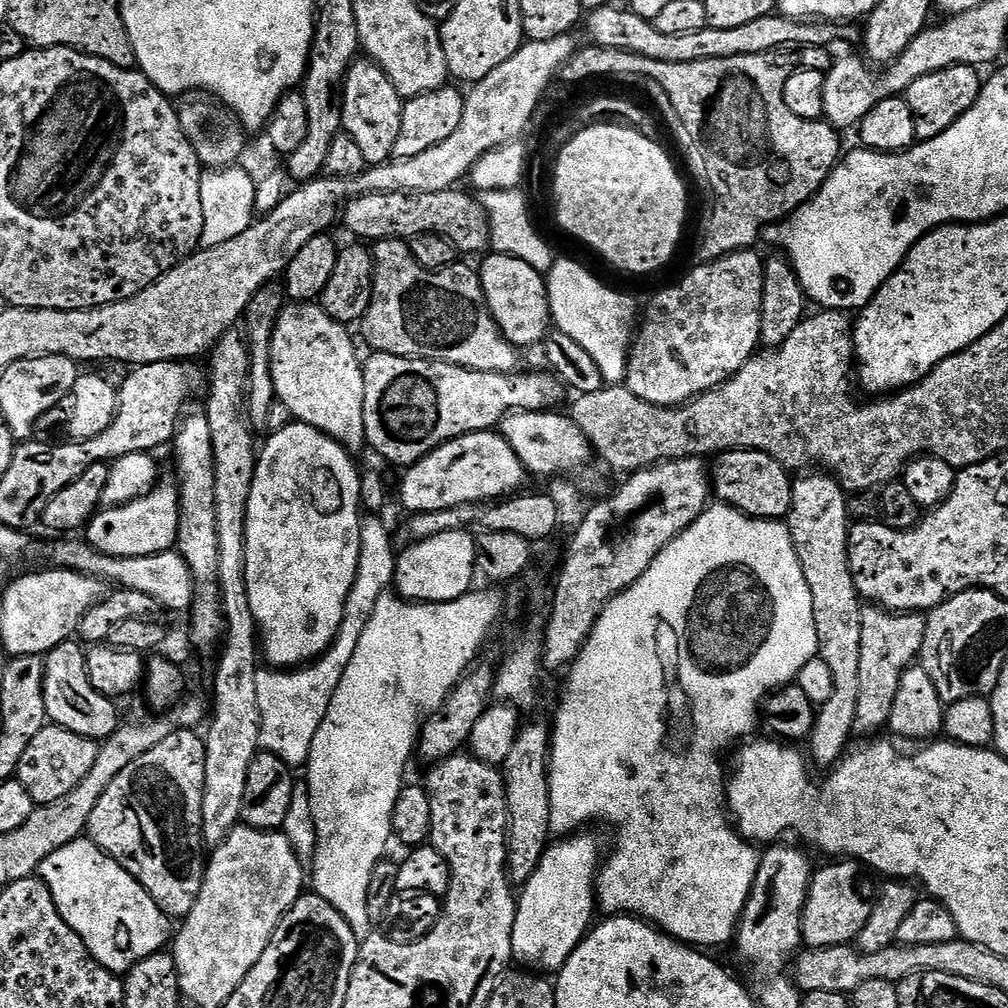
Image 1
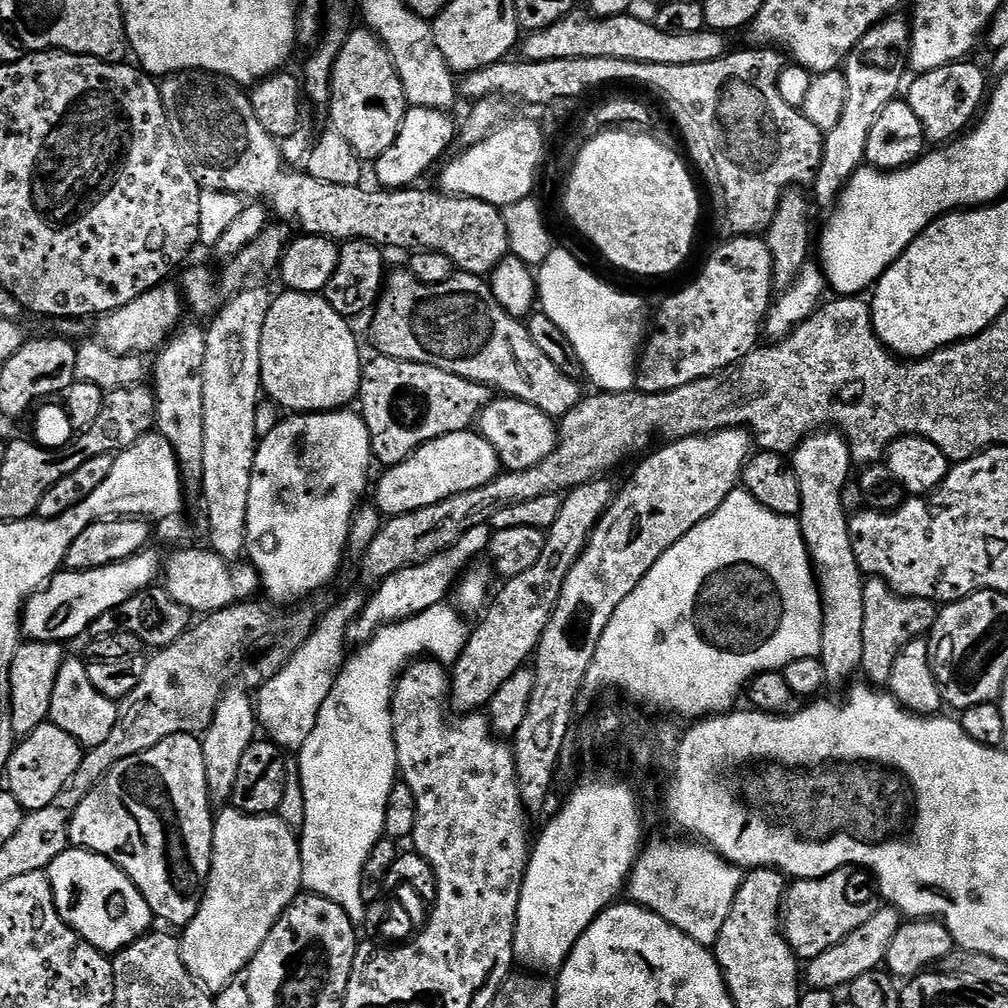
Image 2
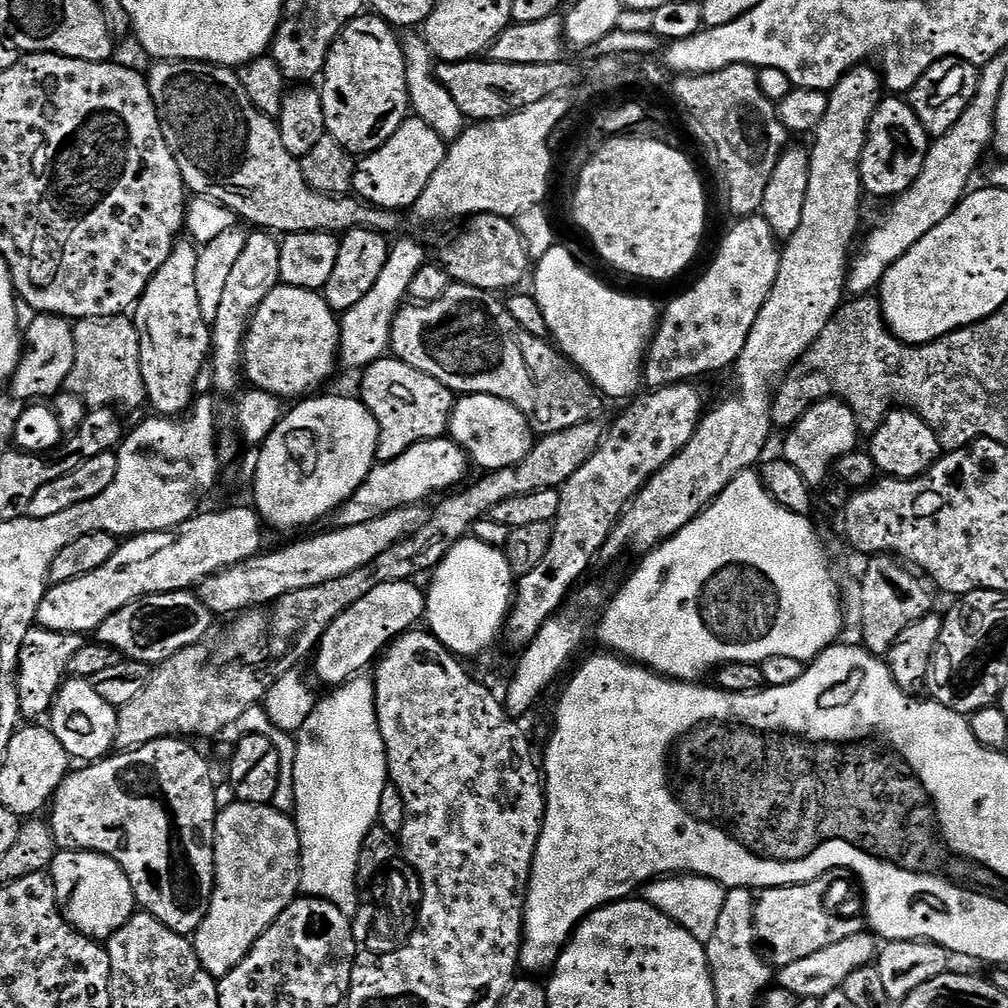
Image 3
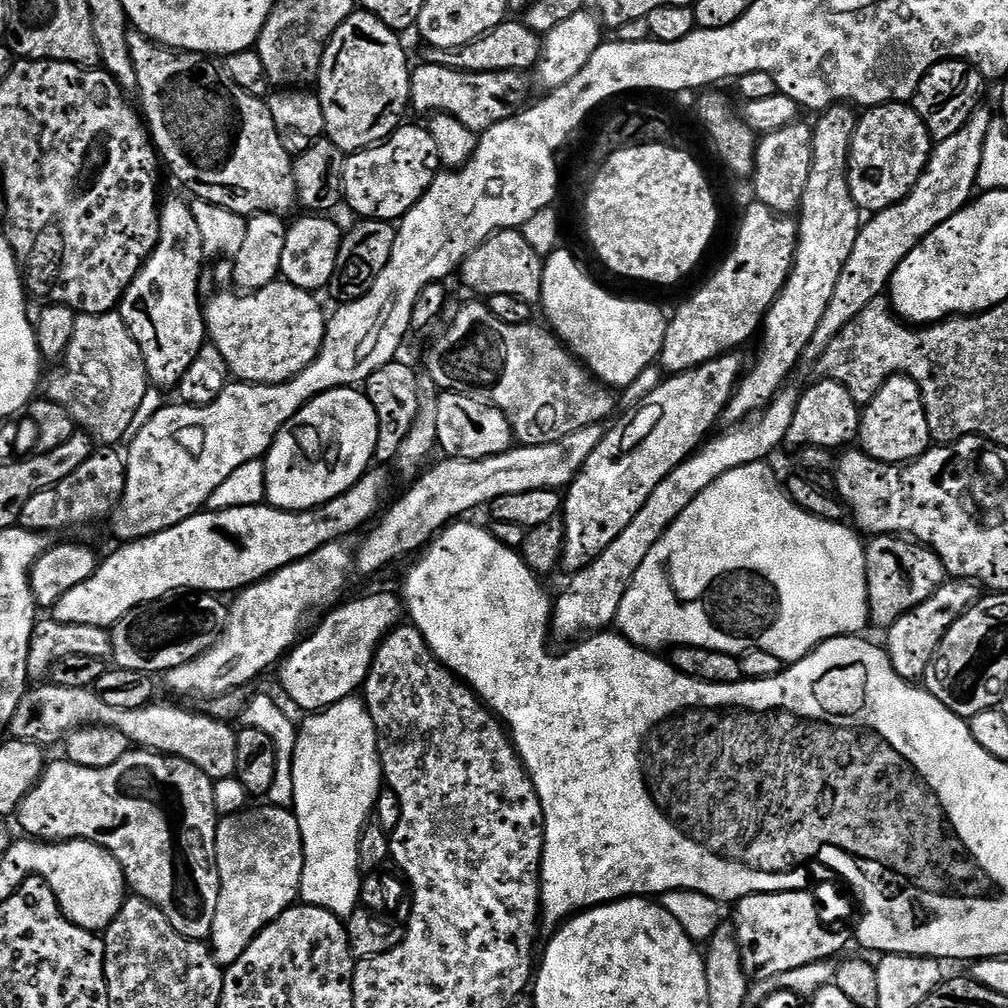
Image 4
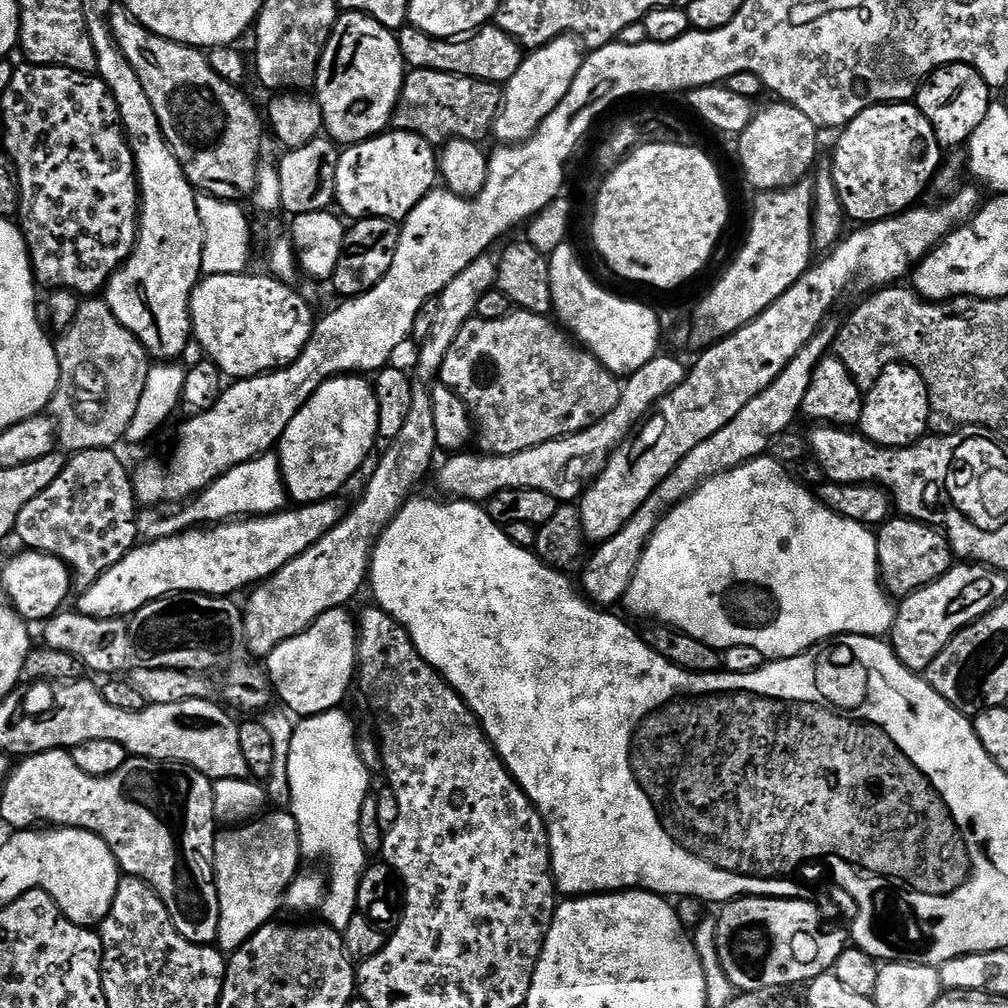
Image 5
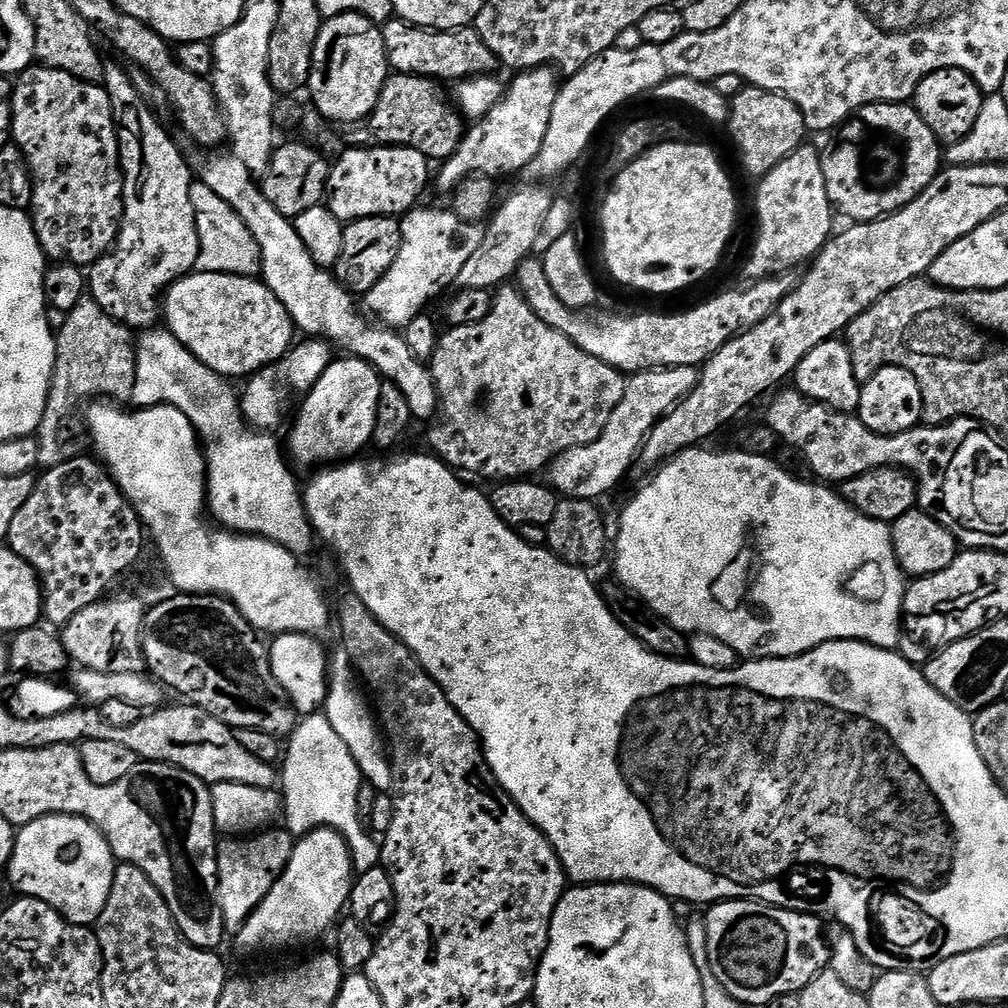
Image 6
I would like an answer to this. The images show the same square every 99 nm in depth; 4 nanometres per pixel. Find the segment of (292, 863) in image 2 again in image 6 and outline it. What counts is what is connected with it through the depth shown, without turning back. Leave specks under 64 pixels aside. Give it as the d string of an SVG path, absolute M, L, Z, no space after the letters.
M260 830L255 834L245 835L243 838L224 838L216 845L216 861L218 862L218 878L220 879L220 905L224 927L229 933L239 933L240 928L250 918L250 914L270 894L274 882L284 872L284 867L290 862L294 847L294 837L291 832L270 832Z

